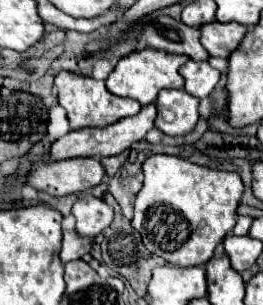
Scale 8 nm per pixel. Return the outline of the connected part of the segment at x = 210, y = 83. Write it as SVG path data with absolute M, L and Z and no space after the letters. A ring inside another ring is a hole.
M189 60L187 64L183 64L183 68L179 70L181 76L185 78L185 92L193 92L195 98L205 98L211 94L211 90L215 88L215 84L221 78L221 72L211 68L209 62L193 62Z

